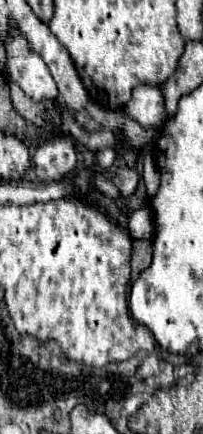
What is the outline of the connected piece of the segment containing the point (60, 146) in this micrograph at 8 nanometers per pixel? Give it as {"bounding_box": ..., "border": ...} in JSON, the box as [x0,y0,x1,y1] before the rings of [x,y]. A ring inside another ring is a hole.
{"bounding_box":[34,137,76,183],"border":[[[56,137],[42,145],[38,145],[34,157],[34,169],[36,175],[50,183],[60,181],[64,175],[72,173],[76,169],[76,149],[70,137]]]}

